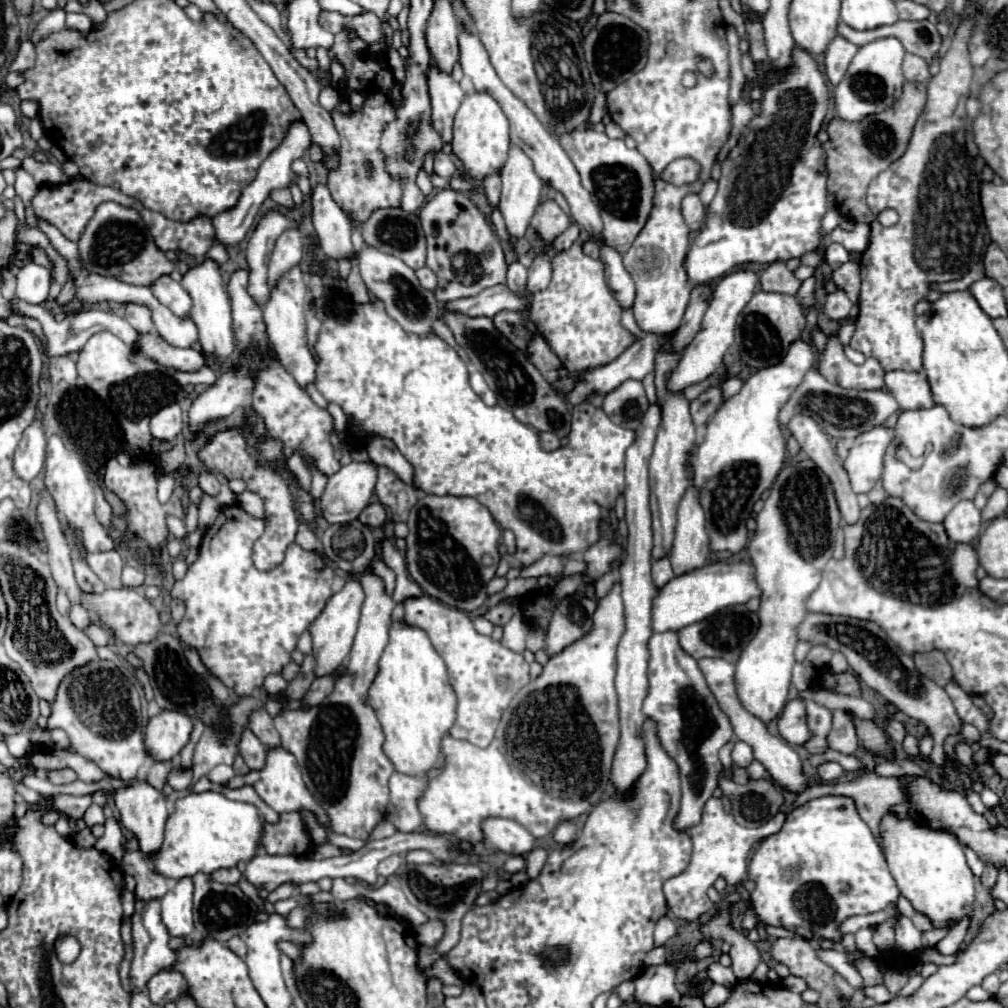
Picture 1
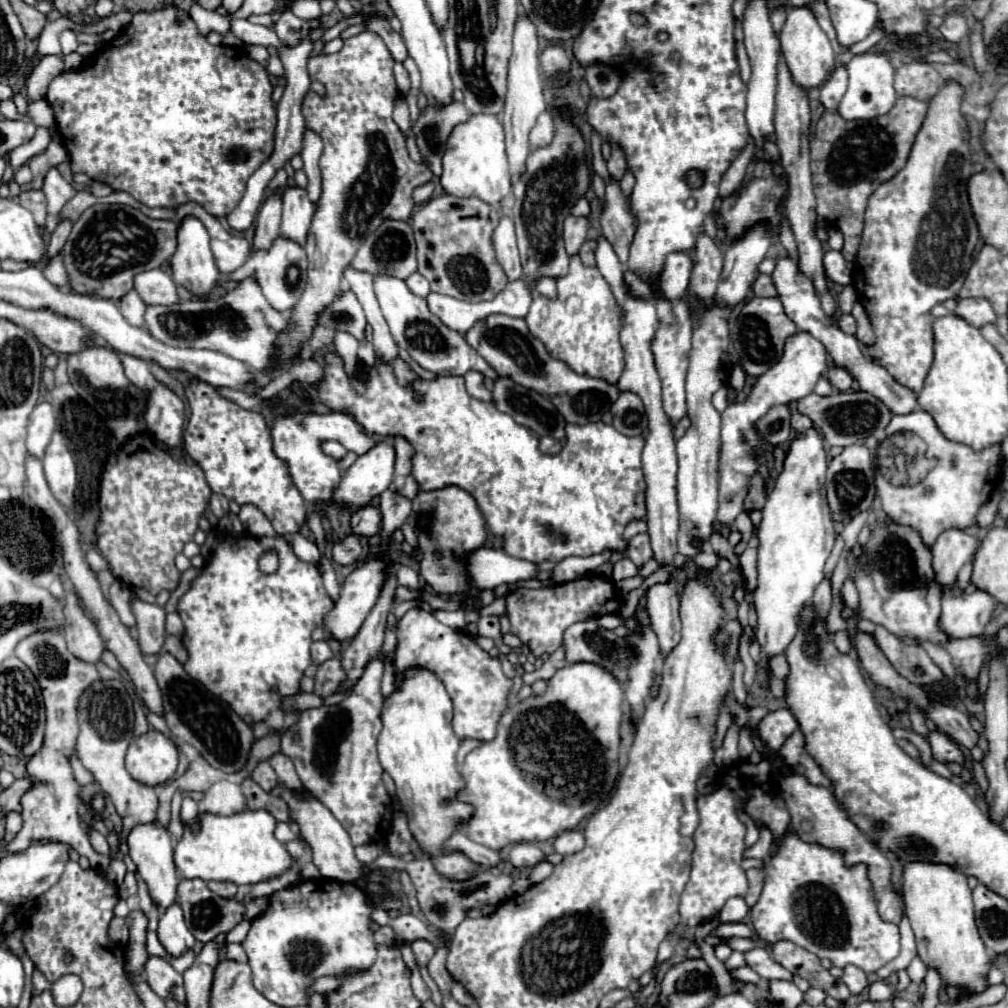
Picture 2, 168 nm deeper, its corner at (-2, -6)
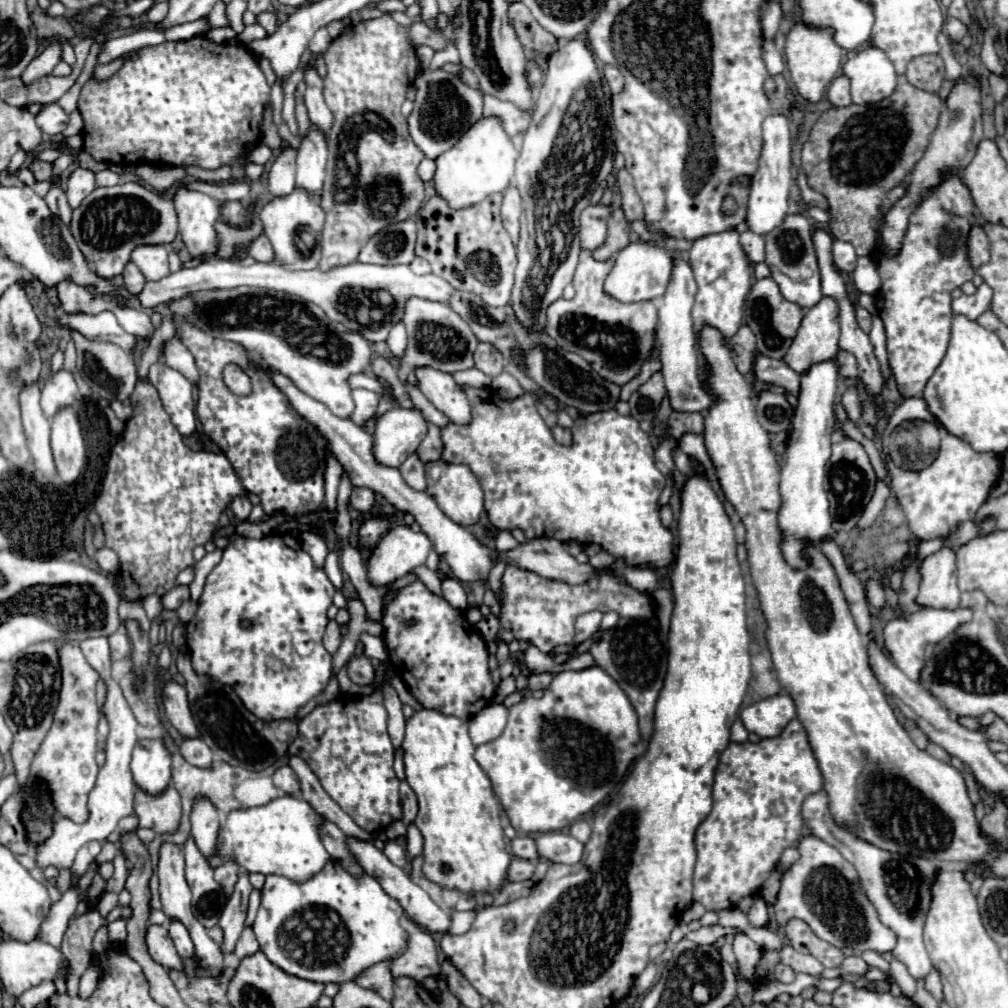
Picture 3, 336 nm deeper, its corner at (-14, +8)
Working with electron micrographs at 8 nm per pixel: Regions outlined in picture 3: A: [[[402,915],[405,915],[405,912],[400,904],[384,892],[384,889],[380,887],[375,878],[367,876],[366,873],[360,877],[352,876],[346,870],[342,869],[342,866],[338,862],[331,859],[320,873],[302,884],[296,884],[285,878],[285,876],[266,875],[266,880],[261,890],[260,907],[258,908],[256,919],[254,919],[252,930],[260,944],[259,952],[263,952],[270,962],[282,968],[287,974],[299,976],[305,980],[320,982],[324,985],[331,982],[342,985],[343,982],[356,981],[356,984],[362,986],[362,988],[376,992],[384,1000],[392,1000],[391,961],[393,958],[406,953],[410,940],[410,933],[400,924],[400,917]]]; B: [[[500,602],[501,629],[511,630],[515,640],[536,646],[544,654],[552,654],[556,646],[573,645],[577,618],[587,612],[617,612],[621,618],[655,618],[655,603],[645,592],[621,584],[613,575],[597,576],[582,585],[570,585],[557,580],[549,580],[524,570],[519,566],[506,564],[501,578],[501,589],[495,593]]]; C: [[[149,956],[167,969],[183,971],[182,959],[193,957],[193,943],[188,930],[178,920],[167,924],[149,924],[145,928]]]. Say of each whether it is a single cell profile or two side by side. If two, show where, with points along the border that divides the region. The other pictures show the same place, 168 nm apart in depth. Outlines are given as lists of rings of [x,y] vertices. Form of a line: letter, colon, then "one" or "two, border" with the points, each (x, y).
A: two, border (390, 961), (386, 959), (375, 963), (364, 969), (355, 980)
B: one
C: two, border (167, 923), (168, 935), (172, 940), (176, 954), (181, 959)

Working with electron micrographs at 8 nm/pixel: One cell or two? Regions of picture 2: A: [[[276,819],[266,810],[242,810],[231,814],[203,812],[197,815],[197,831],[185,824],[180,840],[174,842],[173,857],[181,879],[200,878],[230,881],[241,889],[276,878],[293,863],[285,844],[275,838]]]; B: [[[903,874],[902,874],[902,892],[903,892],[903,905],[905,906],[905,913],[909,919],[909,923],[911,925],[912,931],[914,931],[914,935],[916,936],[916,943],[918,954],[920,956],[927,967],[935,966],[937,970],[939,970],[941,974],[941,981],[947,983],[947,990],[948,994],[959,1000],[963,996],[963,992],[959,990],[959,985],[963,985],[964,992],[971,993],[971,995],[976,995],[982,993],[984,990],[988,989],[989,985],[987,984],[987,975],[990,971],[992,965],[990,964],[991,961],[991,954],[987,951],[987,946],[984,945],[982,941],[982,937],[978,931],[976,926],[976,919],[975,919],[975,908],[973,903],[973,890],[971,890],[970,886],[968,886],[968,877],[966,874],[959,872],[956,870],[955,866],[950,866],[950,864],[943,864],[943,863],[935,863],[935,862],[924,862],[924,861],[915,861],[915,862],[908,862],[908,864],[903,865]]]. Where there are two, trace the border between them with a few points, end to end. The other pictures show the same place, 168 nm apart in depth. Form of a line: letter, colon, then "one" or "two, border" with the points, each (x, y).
A: one
B: one

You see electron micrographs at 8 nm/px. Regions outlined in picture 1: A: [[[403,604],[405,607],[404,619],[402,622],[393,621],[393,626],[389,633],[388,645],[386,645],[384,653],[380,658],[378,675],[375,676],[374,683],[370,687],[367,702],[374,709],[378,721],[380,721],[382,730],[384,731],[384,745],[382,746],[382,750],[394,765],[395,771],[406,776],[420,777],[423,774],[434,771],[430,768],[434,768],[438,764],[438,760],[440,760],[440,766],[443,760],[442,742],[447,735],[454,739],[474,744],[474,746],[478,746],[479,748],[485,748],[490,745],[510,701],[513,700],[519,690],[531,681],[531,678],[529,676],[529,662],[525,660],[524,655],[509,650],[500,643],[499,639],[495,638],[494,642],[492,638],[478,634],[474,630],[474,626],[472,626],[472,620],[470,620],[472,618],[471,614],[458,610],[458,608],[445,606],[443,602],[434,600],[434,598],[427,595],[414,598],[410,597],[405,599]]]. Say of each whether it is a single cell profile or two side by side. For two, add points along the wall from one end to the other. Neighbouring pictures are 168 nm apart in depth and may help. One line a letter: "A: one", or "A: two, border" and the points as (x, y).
A: two, border (402, 622), (420, 628), (427, 635), (446, 668), (456, 697), (456, 716), (449, 734)

